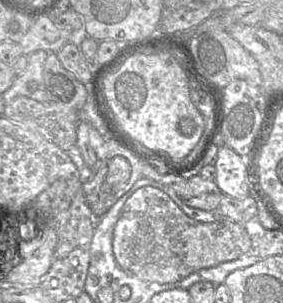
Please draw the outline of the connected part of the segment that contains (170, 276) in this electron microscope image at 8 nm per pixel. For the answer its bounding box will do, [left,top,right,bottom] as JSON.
[120,186,253,284]

